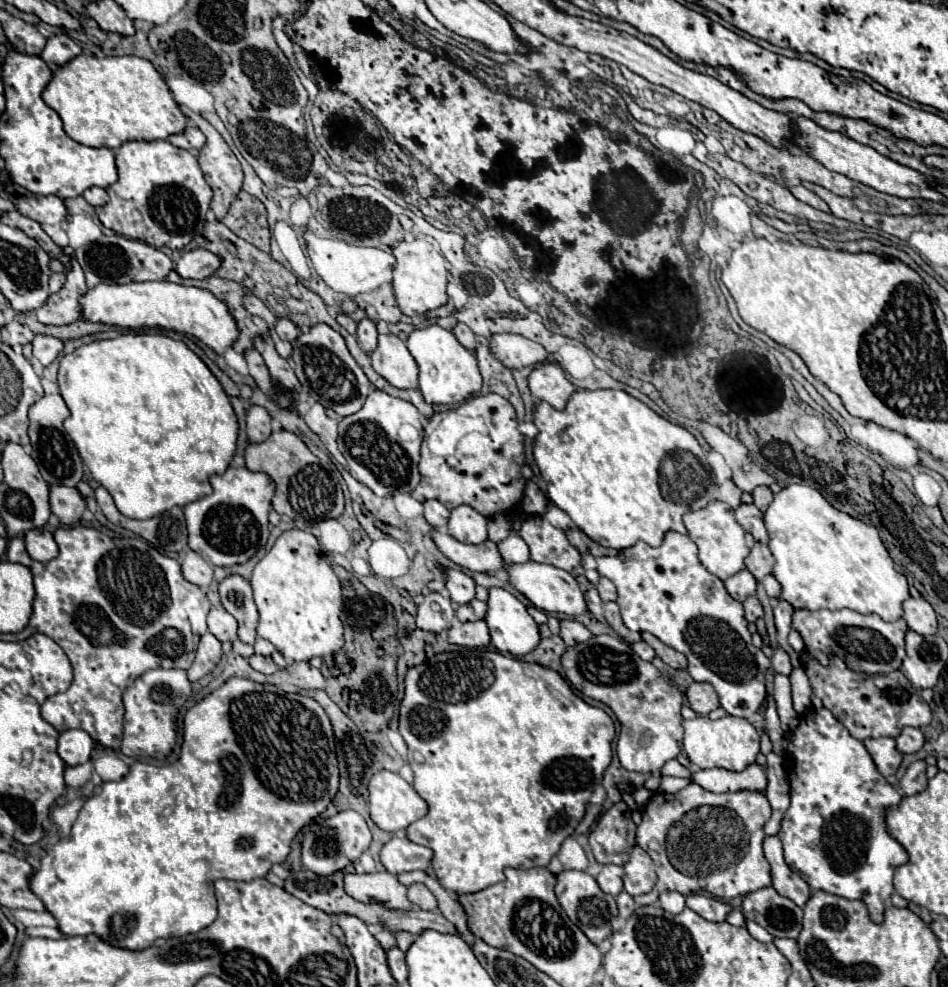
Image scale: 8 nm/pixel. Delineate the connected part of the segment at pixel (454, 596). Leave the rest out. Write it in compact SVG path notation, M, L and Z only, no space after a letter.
M456 569L446 571L446 591L454 605L470 603L474 599L474 589L476 589L476 583L466 573Z

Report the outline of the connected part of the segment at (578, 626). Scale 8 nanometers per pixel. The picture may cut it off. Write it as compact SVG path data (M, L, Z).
M560 621L560 637L568 647L574 647L578 643L584 643L592 637L592 633L578 621Z

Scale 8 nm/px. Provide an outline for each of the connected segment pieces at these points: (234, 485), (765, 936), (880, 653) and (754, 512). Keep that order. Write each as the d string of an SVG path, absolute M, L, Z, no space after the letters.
M228 467L224 475L210 477L212 495L184 507L188 545L216 567L242 565L268 541L268 511L274 495L274 481L266 473L252 473L246 467Z
M746 919L746 927L748 927L748 931L750 931L750 935L754 937L754 939L758 939L758 941L762 941L762 943L770 943L774 937L764 929L764 927L760 927L758 923L754 923L754 921L748 921Z
M794 609L792 627L802 635L806 651L818 659L824 667L828 663L828 653L840 657L852 671L860 671L866 675L880 675L900 669L904 651L904 635L908 631L906 621L898 619L894 623L882 621L878 615L862 615L852 609Z
M740 505L736 511L736 519L738 523L744 527L744 531L748 531L758 543L768 543L768 531L764 527L764 515L756 505Z

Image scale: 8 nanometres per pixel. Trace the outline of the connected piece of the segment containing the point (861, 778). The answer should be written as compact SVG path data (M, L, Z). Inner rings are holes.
M816 709L800 717L800 725L788 737L784 767L790 777L790 807L784 815L778 839L784 845L786 863L798 871L812 891L826 891L846 899L862 899L874 923L882 923L884 905L894 893L892 877L896 867L908 861L904 847L890 837L884 825L884 807L900 803L902 795L886 783L874 767L864 743L854 739L828 709Z

